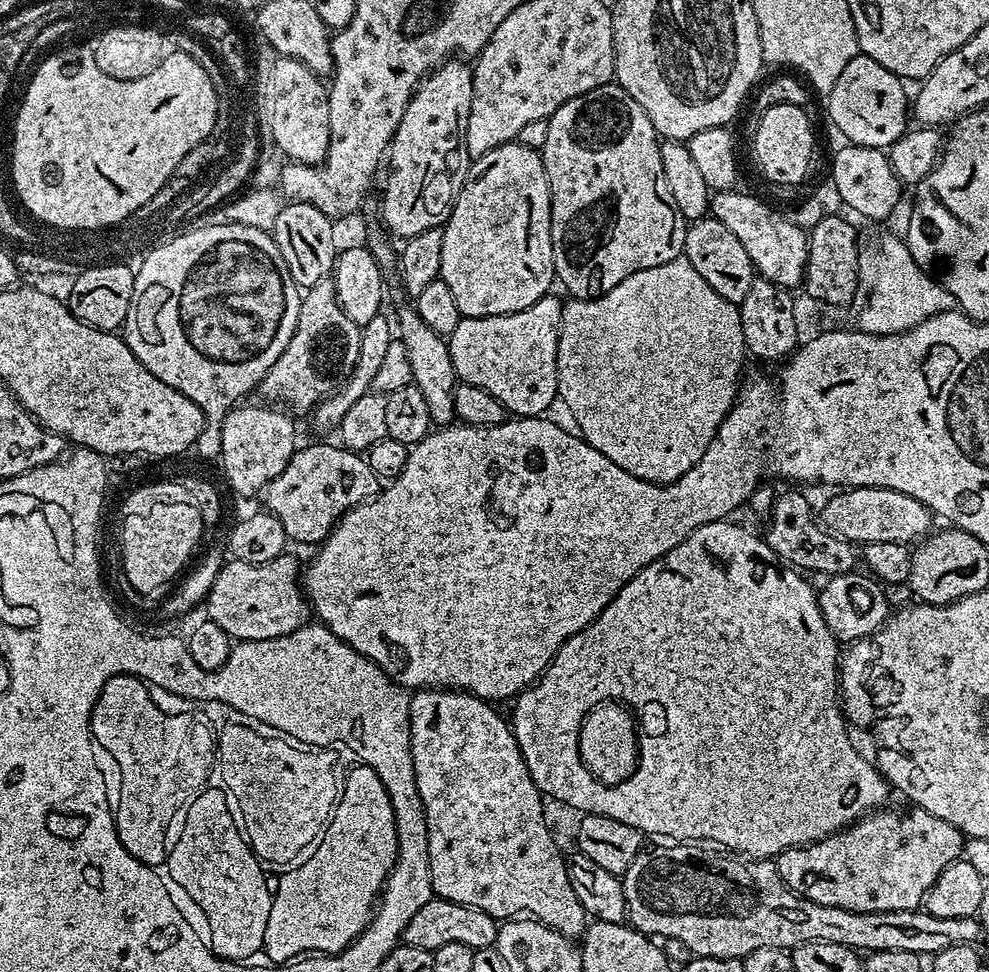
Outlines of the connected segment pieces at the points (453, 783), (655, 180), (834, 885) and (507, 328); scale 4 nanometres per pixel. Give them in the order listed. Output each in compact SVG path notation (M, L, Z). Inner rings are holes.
M429 686L411 693L410 706L410 750L414 762L414 778L416 794L420 797L420 805L424 808L424 821L428 827L428 869L432 875L432 890L439 899L449 900L455 904L465 904L471 908L482 910L503 922L517 914L541 920L546 926L558 930L563 936L580 938L586 927L586 913L578 902L574 890L570 886L568 866L562 852L556 848L550 833L543 824L542 793L526 770L526 762L518 750L518 742L514 738L509 721L495 712L493 705L487 700L480 700L468 692L449 690L439 686Z
M615 82L603 84L601 88L590 90L578 98L570 98L555 114L547 119L548 129L542 149L544 173L548 179L548 193L552 209L550 210L550 238L552 239L552 265L556 271L555 279L564 283L569 297L578 300L596 300L605 296L618 282L630 278L630 274L638 274L638 270L650 270L650 266L662 266L671 260L681 259L684 250L684 230L686 221L682 213L674 206L674 198L670 198L670 190L666 186L666 174L662 170L661 141L656 135L650 118L646 118L646 110L626 94L626 90Z
M915 806L909 809L909 812L873 810L821 840L813 840L810 844L778 853L774 863L779 883L827 908L841 908L851 912L919 909L942 870L963 857L966 837L963 832L950 826L950 822L942 822L942 818L934 818L934 814L926 810Z
M555 294L538 298L534 306L526 310L511 312L505 316L466 316L454 326L451 336L447 337L448 360L456 371L457 377L470 386L478 386L502 402L505 413L513 417L544 416L547 408L558 400L558 338L564 304Z

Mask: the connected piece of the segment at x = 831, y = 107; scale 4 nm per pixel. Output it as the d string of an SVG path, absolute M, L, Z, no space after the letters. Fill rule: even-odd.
M857 54L838 74L838 82L826 94L827 119L842 130L845 141L864 148L887 150L910 128L910 96L904 93L905 81L878 66L874 58Z

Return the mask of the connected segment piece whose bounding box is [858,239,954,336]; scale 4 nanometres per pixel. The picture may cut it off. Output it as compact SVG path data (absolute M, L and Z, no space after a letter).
M903 239L888 240L884 244L884 280L868 296L868 305L860 312L859 331L885 336L905 332L918 326L926 318L949 311L954 301L939 280L933 278L914 262Z

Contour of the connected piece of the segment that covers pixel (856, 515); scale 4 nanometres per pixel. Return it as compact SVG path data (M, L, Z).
M850 488L837 493L825 502L824 513L821 511L818 519L827 532L853 545L900 543L908 546L929 535L933 527L933 513L922 502L910 498L910 494L889 488Z

